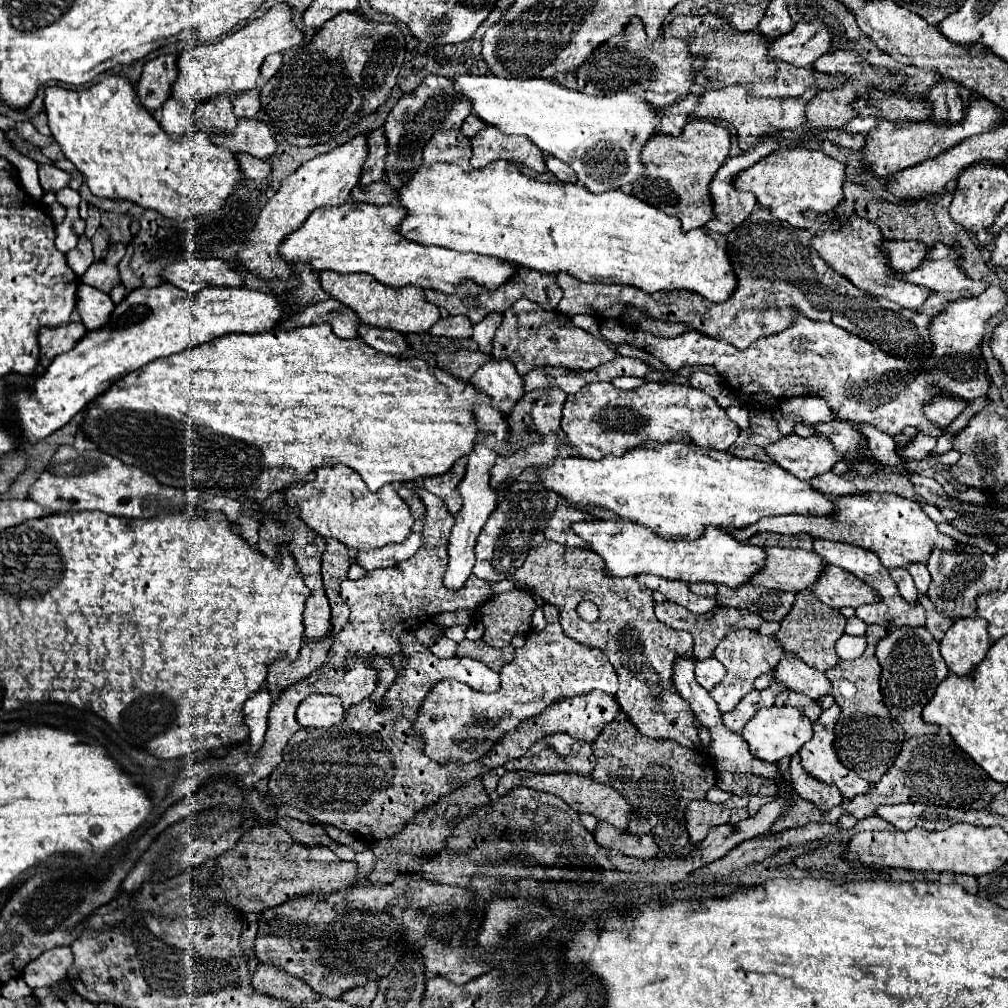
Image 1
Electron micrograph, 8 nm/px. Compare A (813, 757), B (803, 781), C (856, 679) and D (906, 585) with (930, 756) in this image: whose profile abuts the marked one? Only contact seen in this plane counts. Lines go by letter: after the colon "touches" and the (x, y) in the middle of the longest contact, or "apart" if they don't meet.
A: touches (859, 794)
B: touches (833, 807)
C: touches (894, 760)
D: apart

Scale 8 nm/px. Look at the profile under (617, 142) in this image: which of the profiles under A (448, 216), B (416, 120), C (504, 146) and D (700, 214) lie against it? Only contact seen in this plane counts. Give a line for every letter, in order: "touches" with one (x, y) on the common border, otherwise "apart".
A: touches (593, 192)
B: touches (461, 96)
C: touches (518, 135)
D: touches (641, 159)

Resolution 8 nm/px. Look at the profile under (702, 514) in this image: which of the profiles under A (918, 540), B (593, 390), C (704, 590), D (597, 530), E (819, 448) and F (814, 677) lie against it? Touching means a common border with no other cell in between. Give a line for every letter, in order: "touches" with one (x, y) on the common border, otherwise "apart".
A: touches (789, 514)
B: touches (650, 441)
C: apart
D: touches (675, 539)
E: touches (788, 471)
F: apart

